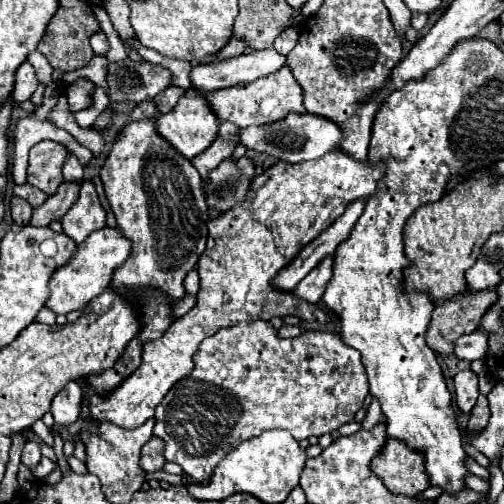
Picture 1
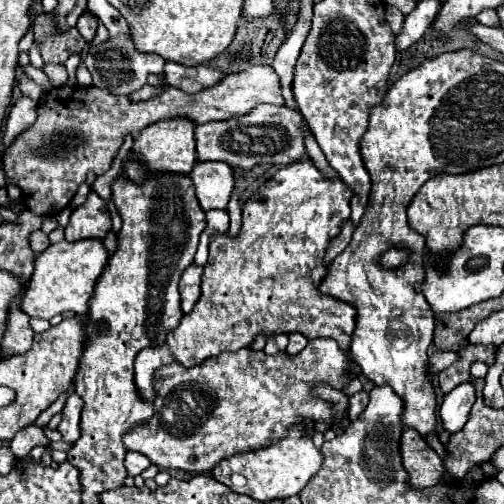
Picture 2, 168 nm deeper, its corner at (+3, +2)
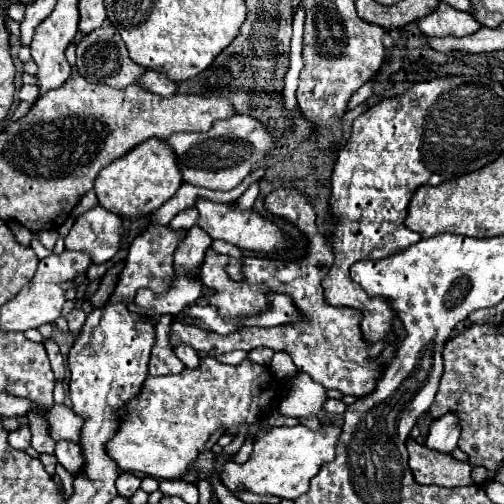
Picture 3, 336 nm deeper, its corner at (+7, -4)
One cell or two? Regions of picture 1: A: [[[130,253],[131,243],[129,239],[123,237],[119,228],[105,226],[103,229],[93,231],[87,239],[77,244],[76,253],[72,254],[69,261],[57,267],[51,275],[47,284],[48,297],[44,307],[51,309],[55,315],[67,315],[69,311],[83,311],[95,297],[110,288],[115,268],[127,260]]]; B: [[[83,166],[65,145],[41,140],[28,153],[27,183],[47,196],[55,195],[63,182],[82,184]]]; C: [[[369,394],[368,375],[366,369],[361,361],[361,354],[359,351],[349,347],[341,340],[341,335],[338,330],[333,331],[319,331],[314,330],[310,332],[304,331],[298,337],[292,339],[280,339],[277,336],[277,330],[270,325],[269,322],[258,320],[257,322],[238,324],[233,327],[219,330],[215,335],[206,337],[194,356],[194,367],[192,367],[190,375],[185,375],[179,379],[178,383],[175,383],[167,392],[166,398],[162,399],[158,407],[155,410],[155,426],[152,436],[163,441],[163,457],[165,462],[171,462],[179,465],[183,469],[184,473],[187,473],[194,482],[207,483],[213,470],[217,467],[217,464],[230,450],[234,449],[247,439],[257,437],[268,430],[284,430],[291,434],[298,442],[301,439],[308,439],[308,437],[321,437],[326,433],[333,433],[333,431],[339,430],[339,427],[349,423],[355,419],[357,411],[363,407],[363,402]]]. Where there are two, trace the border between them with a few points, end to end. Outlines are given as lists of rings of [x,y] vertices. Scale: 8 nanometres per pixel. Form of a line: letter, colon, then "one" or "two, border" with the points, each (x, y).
A: one
B: two, border (68, 152), (61, 169), (62, 177), (65, 181)
C: one

